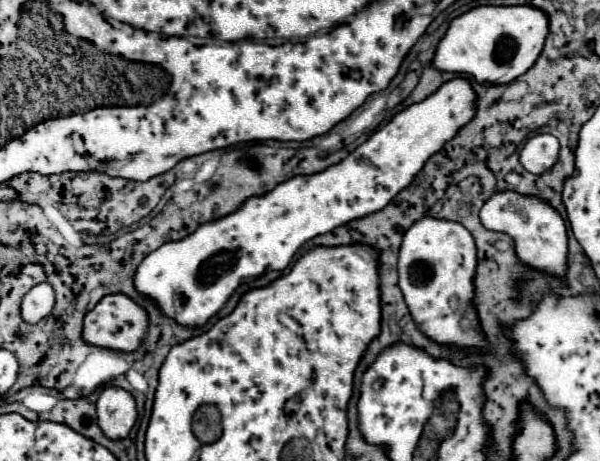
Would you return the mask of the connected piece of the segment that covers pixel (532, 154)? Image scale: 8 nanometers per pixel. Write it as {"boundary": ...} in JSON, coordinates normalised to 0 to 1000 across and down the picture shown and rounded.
{"boundary":[[[890,293],[868,323],[868,358],[882,375],[908,375],[925,358],[932,328],[933,310],[922,293]]]}

